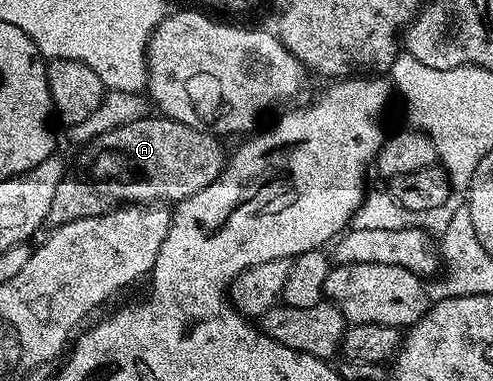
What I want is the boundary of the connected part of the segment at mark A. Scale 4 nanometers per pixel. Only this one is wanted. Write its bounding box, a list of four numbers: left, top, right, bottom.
[87,115,226,205]

